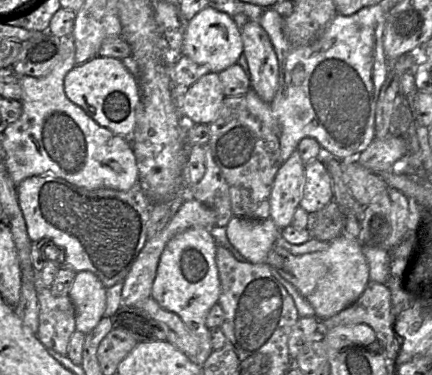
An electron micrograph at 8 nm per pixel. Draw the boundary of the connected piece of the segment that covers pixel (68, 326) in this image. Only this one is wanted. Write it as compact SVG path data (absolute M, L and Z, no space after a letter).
M38 286L37 299L39 305L37 338L47 348L61 355L67 355L69 341L75 329L75 307L68 295L56 296L51 293L50 287Z

